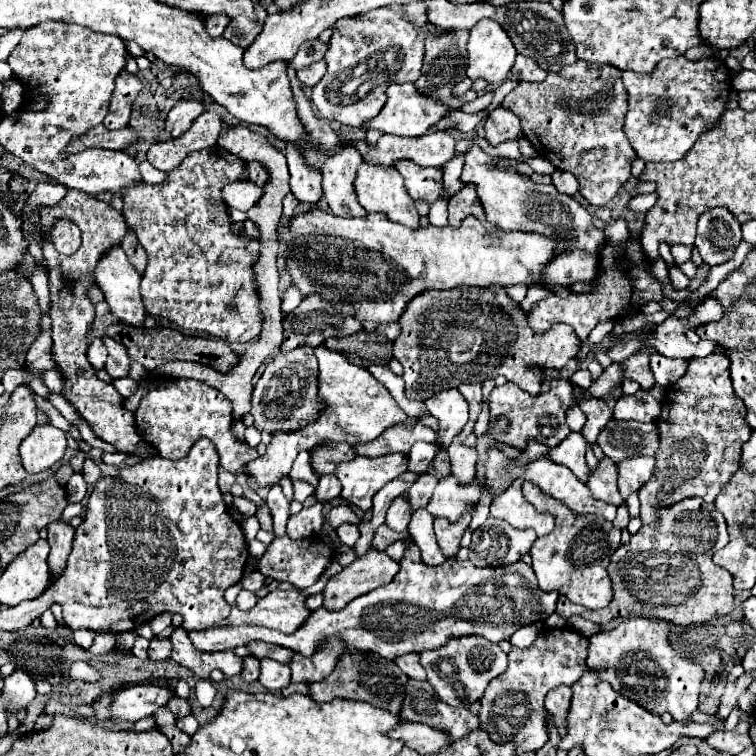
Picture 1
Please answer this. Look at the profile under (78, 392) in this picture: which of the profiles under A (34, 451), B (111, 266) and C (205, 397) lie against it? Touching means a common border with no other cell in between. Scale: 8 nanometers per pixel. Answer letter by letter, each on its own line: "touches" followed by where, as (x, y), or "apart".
A: apart
B: touches (100, 260)
C: touches (136, 428)

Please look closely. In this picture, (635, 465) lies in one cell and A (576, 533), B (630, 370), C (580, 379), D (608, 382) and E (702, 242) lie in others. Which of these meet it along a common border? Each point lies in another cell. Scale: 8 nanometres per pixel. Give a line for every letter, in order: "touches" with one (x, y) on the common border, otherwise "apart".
A: apart
B: apart
C: apart
D: apart
E: apart

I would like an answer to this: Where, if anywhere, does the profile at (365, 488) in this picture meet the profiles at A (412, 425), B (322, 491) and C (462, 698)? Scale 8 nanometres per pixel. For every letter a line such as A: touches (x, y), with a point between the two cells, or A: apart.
A: touches (383, 455)
B: touches (339, 482)
C: apart

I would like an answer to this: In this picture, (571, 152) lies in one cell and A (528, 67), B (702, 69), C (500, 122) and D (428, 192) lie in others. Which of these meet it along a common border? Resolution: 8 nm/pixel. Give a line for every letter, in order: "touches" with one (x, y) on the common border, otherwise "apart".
A: touches (536, 82)
B: touches (625, 116)
C: touches (515, 116)
D: apart

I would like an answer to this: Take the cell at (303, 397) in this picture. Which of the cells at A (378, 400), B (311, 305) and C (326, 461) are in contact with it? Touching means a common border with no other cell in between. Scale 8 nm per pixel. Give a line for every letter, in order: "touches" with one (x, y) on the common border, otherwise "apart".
A: touches (318, 395)
B: touches (298, 347)
C: apart

